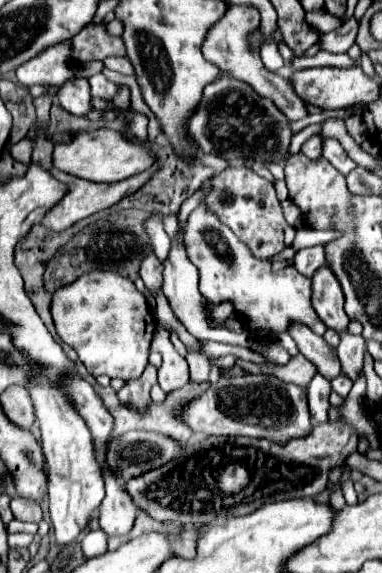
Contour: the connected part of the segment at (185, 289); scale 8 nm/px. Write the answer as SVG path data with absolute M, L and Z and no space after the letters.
M207 180L193 196L189 196L189 198L181 204L181 210L179 210L179 234L177 234L177 240L171 244L169 256L167 256L165 264L163 264L163 266L165 266L165 270L163 270L163 292L165 292L165 296L167 296L169 304L171 304L171 308L173 308L173 314L181 320L181 324L183 324L195 338L209 338L211 341L219 341L221 343L249 348L253 341L253 337L249 331L243 330L235 332L228 330L226 327L213 329L207 326L207 322L205 322L205 306L207 306L207 302L203 300L203 296L201 296L201 292L199 292L199 286L197 286L197 282L199 282L197 268L193 268L193 264L191 264L191 260L187 258L187 252L185 252L183 230L185 230L185 224L187 224L189 214L203 202L205 194L209 192L207 186L211 186L209 180Z

